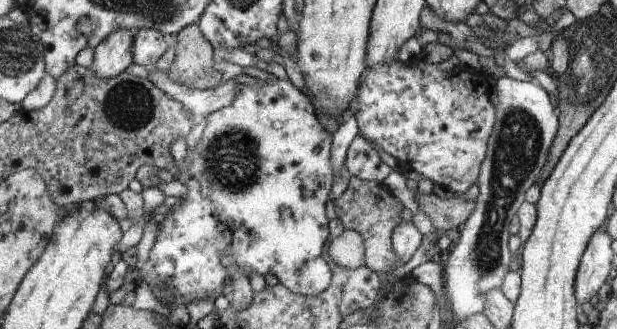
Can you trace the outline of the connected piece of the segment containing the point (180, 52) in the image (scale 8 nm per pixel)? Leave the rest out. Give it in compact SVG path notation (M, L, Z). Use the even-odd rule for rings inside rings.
M199 24L184 27L177 34L176 55L170 67L170 77L195 90L220 87L222 71L214 62L214 46L202 33Z

